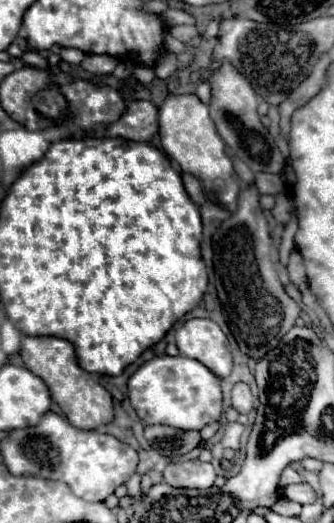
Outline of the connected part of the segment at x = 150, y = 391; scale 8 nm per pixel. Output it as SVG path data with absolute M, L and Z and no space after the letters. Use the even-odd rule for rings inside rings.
M161 355L143 363L129 379L129 399L145 425L171 425L183 431L201 431L207 423L219 421L223 409L219 379L203 363L183 355Z

